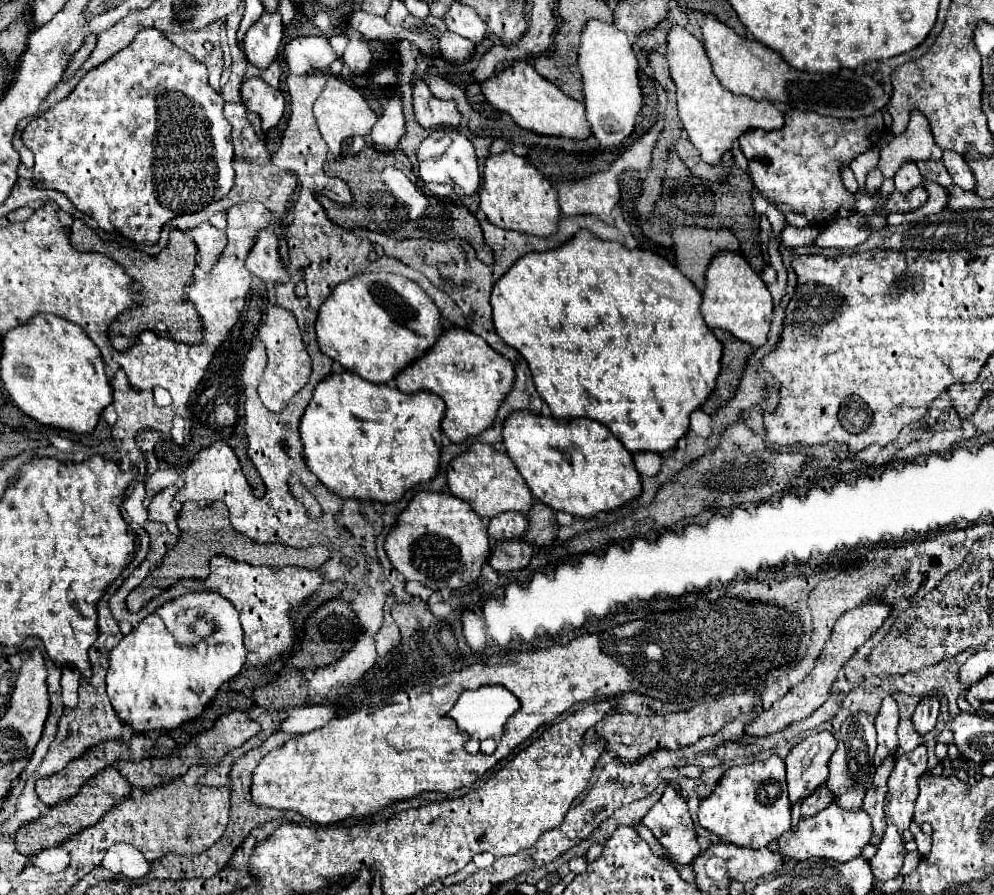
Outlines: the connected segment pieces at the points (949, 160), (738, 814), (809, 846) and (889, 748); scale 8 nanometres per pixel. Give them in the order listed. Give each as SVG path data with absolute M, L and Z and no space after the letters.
M943 152L943 164L945 164L947 172L951 174L955 186L959 186L961 190L975 190L975 176L973 176L969 164L963 158L959 158L959 154Z
M771 756L761 762L729 768L719 786L699 806L699 824L723 842L765 848L775 842L783 832L791 828L791 802L787 798L785 762L779 756Z
M831 802L817 816L803 818L799 822L799 830L783 834L783 838L779 838L777 844L779 844L779 852L783 856L795 858L795 860L827 858L827 860L835 860L835 862L849 862L851 858L857 858L861 854L861 850L869 844L869 838L871 838L871 820L863 810L847 812L839 806L835 806L835 802Z
M887 696L883 700L883 706L875 718L877 728L877 752L875 752L875 766L879 766L885 758L893 756L899 748L897 744L897 724L899 724L899 708L893 696Z

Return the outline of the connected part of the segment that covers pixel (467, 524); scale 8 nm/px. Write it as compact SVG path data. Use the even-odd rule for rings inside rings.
M417 492L413 496L409 506L399 514L395 528L387 534L385 550L391 564L405 576L405 580L415 580L431 590L441 590L441 588L459 590L475 582L481 574L483 564L491 554L487 526L483 524L483 520L461 498L455 498L451 494L439 494L439 492Z

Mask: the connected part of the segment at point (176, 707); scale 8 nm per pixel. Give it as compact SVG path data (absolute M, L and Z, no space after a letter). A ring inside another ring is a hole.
M207 592L185 594L183 598L167 602L167 606L161 606L155 614L147 616L141 624L133 628L129 636L125 636L111 650L111 660L107 670L107 696L119 720L123 724L129 724L137 734L153 730L173 730L189 720L195 720L209 706L209 702L217 696L221 684L235 678L241 672L245 656L247 650L243 646L243 628L239 626L239 614L235 606L231 606L231 602L227 602L225 598L219 598L219 594L207 594ZM193 606L195 610L199 610L201 618L211 620L215 624L215 632L207 640L201 640L199 644L193 644L193 630L185 624L179 624L177 620L179 612Z

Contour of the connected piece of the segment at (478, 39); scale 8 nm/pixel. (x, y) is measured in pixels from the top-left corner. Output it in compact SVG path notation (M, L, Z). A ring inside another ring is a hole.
M451 6L451 10L445 16L445 22L448 31L468 38L475 46L481 44L487 36L487 24L469 6Z

